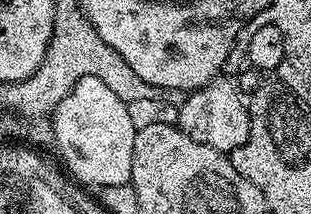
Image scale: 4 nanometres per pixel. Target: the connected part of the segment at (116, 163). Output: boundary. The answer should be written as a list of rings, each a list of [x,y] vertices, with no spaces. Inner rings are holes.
[[[92,77],[69,92],[59,106],[55,115],[53,143],[63,154],[62,166],[67,171],[71,170],[70,178],[88,188],[98,189],[130,184],[135,133],[127,104],[104,81]]]

